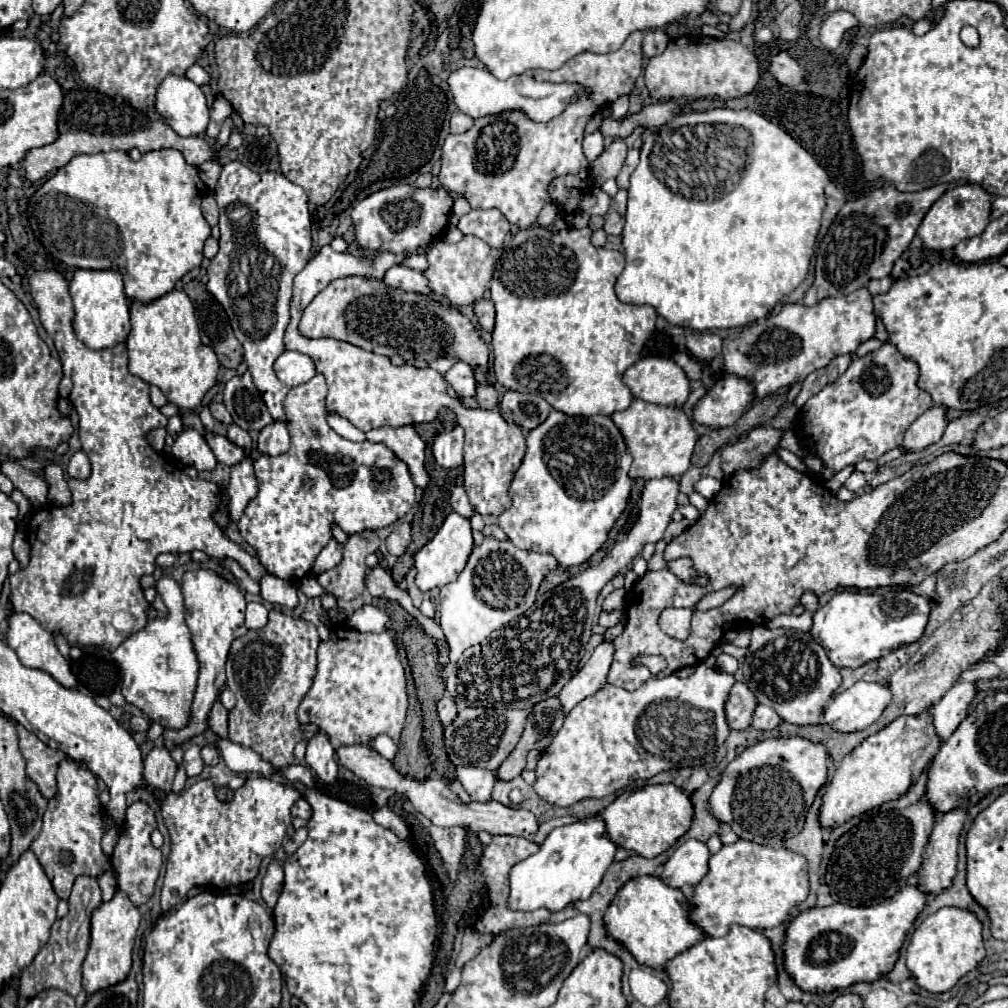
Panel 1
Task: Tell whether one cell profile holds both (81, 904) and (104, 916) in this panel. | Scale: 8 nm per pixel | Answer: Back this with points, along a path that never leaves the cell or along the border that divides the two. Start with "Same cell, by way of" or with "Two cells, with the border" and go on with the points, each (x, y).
Two cells, with the border (83, 989), (82, 968), (91, 942), (92, 914), (103, 904), (103, 901)

